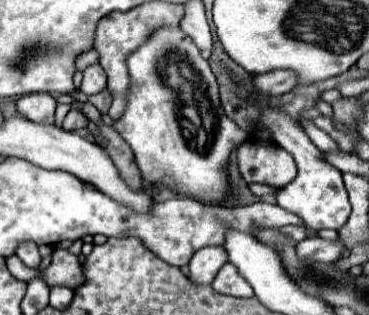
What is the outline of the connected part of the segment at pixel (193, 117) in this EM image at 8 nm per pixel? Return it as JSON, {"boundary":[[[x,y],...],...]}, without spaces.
{"boundary":[[[164,26],[144,46],[130,52],[126,64],[130,90],[126,110],[122,118],[114,120],[114,128],[134,150],[144,180],[200,200],[206,206],[224,204],[230,194],[230,152],[244,142],[246,132],[224,116],[218,82],[196,44],[180,28]]]}

